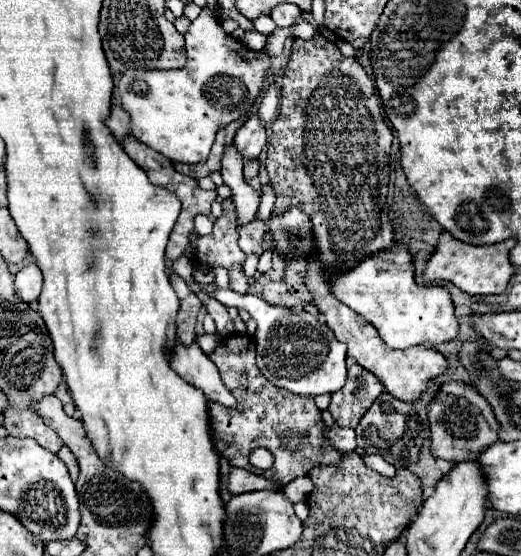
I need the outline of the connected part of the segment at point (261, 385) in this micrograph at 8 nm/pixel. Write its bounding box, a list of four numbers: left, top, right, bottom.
[210,335,344,485]

